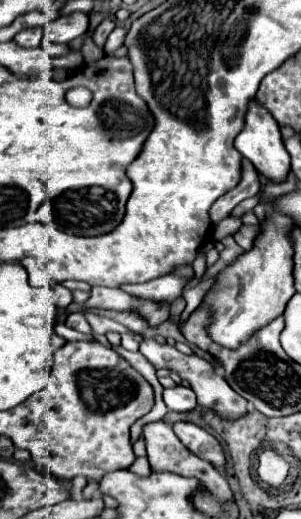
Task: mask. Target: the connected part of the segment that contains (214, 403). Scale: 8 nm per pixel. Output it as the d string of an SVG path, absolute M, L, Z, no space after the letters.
M144 339L142 345L140 345L140 353L154 365L154 367L166 367L174 373L180 375L180 379L188 381L192 391L196 393L196 399L198 399L198 407L204 407L204 409L210 409L210 411L216 411L216 415L220 417L242 417L244 413L248 413L248 401L244 401L244 397L240 397L228 383L222 375L218 375L214 371L214 365L198 355L184 355L180 353L174 345L168 345L168 343L158 343L156 339Z

